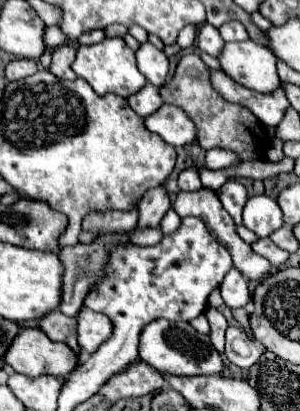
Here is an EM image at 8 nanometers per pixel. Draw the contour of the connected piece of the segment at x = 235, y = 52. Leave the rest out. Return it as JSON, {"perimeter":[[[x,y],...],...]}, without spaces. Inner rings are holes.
{"perimeter":[[[250,39],[242,43],[226,43],[218,61],[226,75],[248,89],[270,93],[280,85],[274,53]]]}

